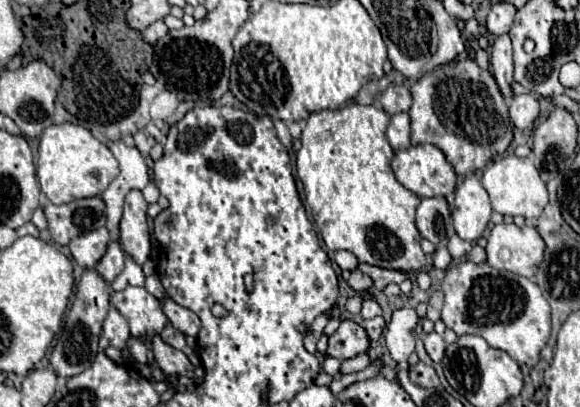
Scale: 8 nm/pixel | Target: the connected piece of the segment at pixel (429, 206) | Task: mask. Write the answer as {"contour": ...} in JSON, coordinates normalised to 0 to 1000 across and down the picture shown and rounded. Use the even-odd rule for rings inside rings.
{"contour":[[[767,484],[726,489],[726,499],[719,509],[719,533],[716,533],[726,582],[740,587],[750,602],[764,597],[774,538],[778,538],[778,528],[774,528],[774,504],[771,504]]]}

